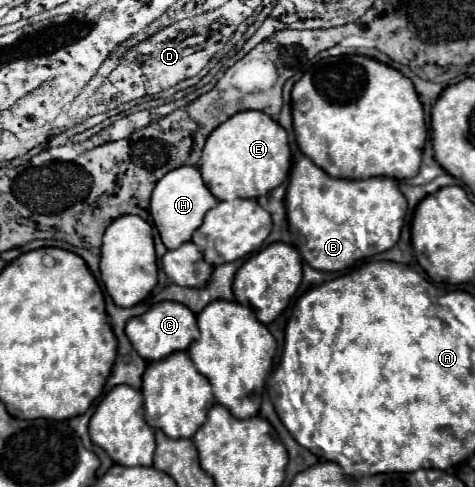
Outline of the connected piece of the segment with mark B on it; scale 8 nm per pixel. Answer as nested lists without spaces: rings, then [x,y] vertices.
[[[300,157],[286,191],[286,211],[292,245],[318,271],[342,271],[356,261],[396,245],[406,215],[406,197],[390,177],[334,179],[308,157]]]

